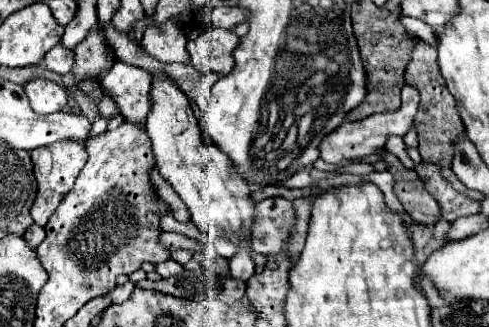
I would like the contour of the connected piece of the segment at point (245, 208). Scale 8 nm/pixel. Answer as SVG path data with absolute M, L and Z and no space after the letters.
M163 75L153 77L151 99L153 99L153 107L147 115L145 127L153 143L155 169L181 197L181 201L191 211L193 223L203 233L211 233L211 229L217 225L227 233L227 239L239 247L239 253L229 259L231 277L247 281L255 273L255 263L249 257L245 243L239 241L237 235L229 235L229 233L239 233L243 225L253 227L255 203L249 199L247 181L233 175L233 165L229 155L219 151L219 147L205 145L201 141L201 127L191 111L191 105L173 81L169 81Z

